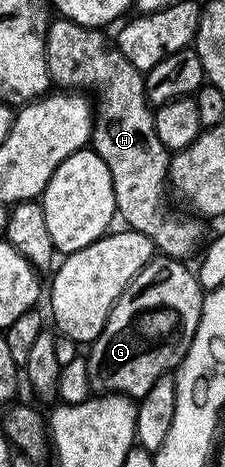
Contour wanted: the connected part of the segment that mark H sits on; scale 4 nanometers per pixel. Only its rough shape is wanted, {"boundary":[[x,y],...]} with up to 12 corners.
{"boundary":[[50,20],[49,76],[95,98],[116,216],[166,257],[202,222],[165,206],[170,150],[145,78],[101,29]]}

